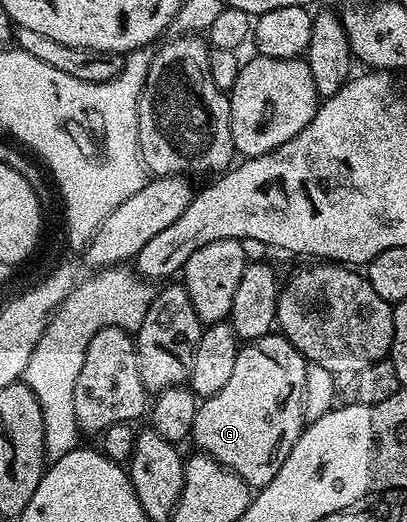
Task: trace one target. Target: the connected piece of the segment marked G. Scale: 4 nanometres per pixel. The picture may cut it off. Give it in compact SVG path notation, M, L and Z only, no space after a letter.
M282 333L244 342L237 353L237 361L233 361L233 374L229 381L217 393L213 393L213 397L202 400L196 406L190 442L195 442L202 454L237 473L248 487L258 489L269 485L269 481L277 477L277 469L285 465L289 449L293 449L305 426L303 390L308 366L302 353Z

